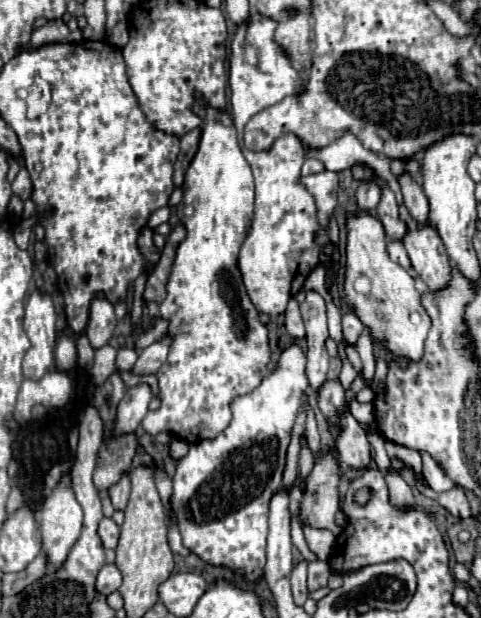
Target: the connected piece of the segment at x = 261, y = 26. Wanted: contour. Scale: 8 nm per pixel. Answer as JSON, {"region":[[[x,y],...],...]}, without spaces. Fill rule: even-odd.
{"region":[[[248,19],[248,31],[246,31],[246,49],[240,55],[240,63],[230,65],[230,89],[232,89],[232,121],[238,131],[238,139],[242,145],[242,131],[244,125],[250,121],[252,115],[256,115],[260,109],[266,109],[270,105],[276,105],[286,95],[298,93],[300,85],[304,83],[302,73],[296,71],[284,51],[274,41],[276,21],[272,19]]]}

